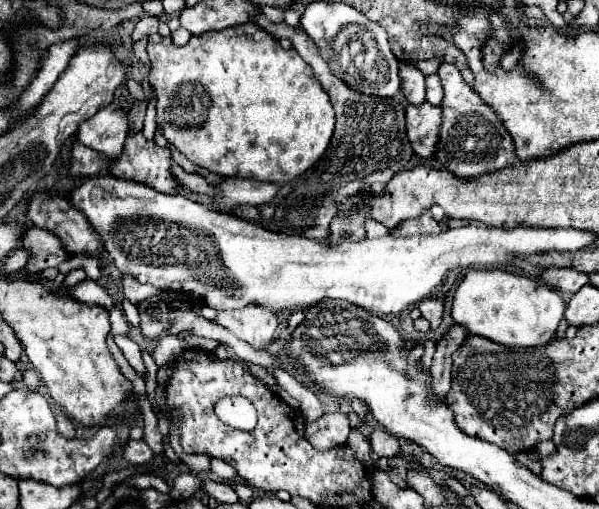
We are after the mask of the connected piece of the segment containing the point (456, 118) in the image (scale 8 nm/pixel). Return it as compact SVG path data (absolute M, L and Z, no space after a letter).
M441 64L437 70L443 86L443 122L437 142L437 152L431 158L431 166L439 170L449 170L457 178L477 178L481 174L491 174L515 164L515 146L511 134L505 130L503 122L497 118L495 110L485 104L475 90L471 90L461 72L451 64Z

